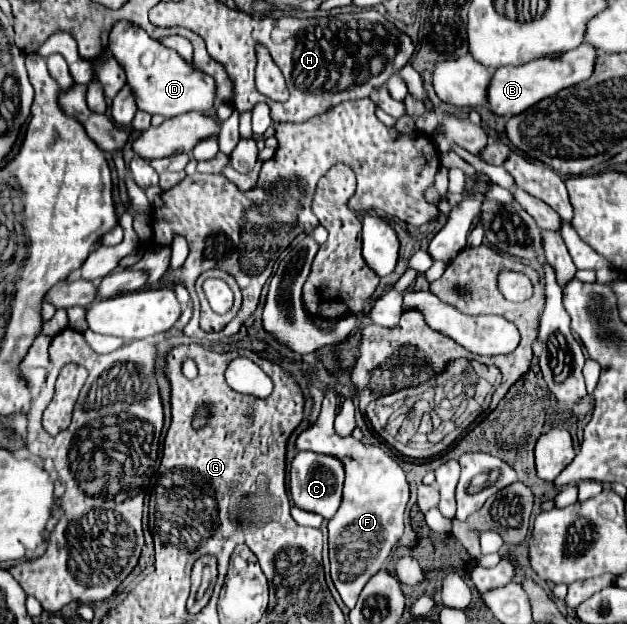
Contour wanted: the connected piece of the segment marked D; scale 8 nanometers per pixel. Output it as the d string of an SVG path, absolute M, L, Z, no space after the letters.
M119 22L111 30L109 50L125 70L127 84L135 96L139 110L171 118L193 110L205 112L213 108L213 98L215 98L213 78L207 78L207 74L191 70L191 64L183 62L183 58L179 58L175 50L169 50L167 46L149 38L147 32L141 30L139 26L133 26L129 22Z

